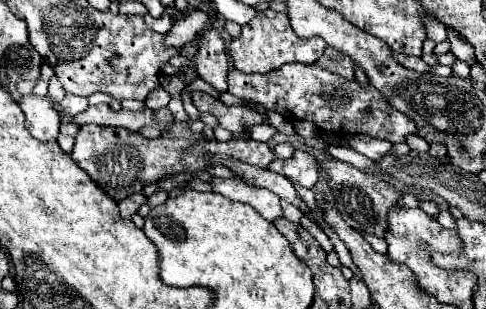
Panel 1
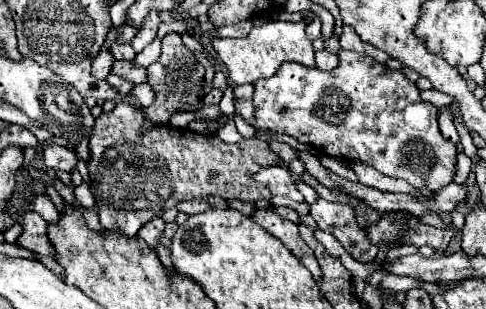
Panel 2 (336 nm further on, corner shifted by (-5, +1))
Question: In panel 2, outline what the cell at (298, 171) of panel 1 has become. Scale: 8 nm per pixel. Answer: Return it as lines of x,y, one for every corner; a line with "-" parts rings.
285,166
263,168
255,174
255,180
271,190
273,196
289,196
295,202
303,202
301,192
295,188
295,180

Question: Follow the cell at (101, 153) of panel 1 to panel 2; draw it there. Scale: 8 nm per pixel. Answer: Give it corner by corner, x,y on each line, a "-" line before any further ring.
115,100
115,108
111,112
101,112
101,116
95,118
89,148
91,160
87,162
87,168
91,176
91,192
99,208
99,220
105,230
117,230
125,238
133,238
151,218
161,216
165,210
175,208
183,200
221,196
223,200
241,200
251,204
259,200
269,202
269,190
263,184
257,184
253,174
281,162
279,156
269,152
269,144
257,138
243,140
241,144
225,144
217,136
205,136
191,130
177,130
171,126
147,128
143,110
123,100

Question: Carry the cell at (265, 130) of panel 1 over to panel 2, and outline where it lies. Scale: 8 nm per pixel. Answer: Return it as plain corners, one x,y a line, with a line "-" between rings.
234,112
231,118
234,120
238,132
245,139
251,139
256,136
256,130
249,125
237,112

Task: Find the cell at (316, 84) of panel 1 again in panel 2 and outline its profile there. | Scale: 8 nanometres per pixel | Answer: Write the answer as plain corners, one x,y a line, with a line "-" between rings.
341,50
339,66
331,72
319,68
307,68
297,62
285,62
271,78
255,82
255,130
269,130
277,134
287,134
297,138
303,144
313,146
321,154
333,158
347,158
347,162
363,162
373,166
385,176
403,178
413,188
427,188
437,194
441,188
453,182
457,168
457,150
455,144
443,138
437,126
437,108
429,102
423,102
419,90
409,82
401,72
387,70
383,64
373,58

